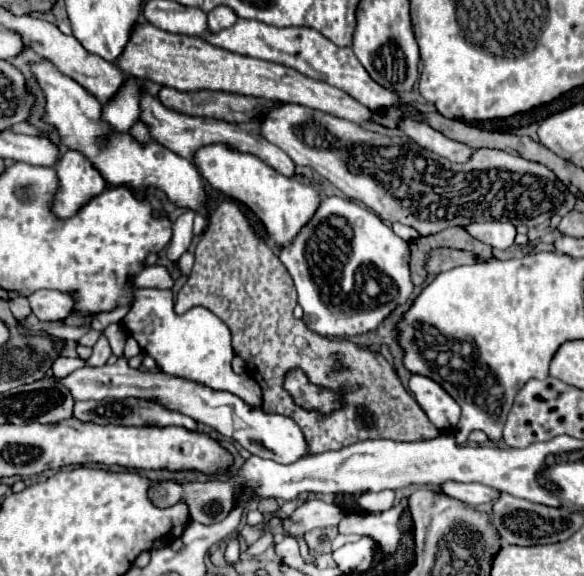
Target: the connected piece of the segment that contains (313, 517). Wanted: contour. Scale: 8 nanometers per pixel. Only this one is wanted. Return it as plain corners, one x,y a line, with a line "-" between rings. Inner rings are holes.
312,499
298,507
292,517
284,521
284,527
290,535
294,535
302,545
304,539
300,537
302,533
314,529
314,527
328,527
328,525
338,525
342,519
342,511
334,503
324,503
318,499

